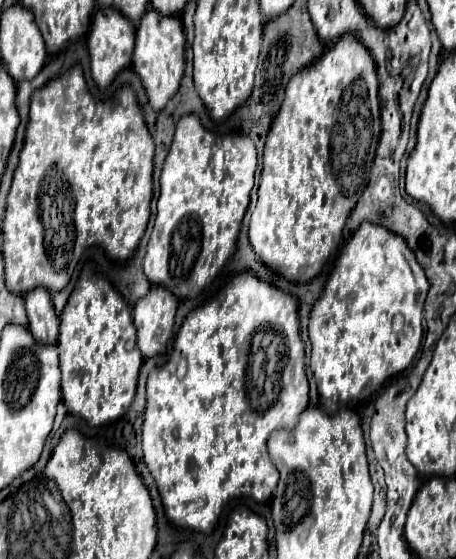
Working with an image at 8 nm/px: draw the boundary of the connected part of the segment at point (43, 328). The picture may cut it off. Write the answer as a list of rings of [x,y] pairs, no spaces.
[[[38,288],[26,294],[28,330],[40,344],[56,344],[58,340],[58,316],[52,306],[52,296]]]

